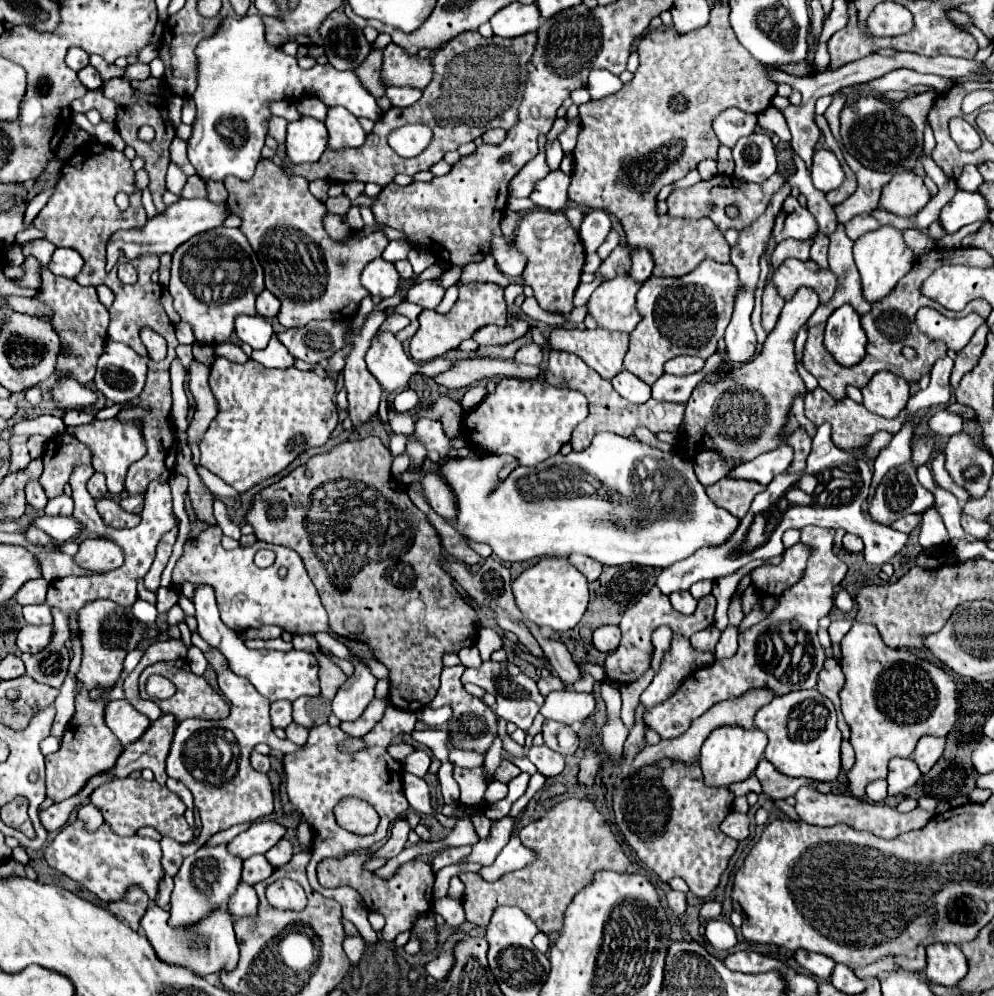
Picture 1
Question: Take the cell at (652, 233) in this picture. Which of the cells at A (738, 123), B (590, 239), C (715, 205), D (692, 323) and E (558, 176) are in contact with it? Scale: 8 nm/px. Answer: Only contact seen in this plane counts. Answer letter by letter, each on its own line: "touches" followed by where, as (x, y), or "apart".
A: touches (722, 111)
B: touches (599, 209)
C: touches (698, 218)
D: touches (692, 269)
E: touches (567, 191)

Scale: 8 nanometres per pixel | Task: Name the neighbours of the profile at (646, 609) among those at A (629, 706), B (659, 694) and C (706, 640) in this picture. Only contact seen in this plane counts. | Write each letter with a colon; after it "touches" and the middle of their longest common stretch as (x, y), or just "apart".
A: touches (637, 678)
B: touches (682, 635)
C: touches (701, 630)

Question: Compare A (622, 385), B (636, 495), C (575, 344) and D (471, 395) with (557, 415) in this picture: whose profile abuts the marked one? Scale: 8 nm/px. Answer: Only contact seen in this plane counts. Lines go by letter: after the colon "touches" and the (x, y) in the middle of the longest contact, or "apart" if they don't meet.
A: apart
B: touches (537, 463)
C: apart
D: touches (476, 405)

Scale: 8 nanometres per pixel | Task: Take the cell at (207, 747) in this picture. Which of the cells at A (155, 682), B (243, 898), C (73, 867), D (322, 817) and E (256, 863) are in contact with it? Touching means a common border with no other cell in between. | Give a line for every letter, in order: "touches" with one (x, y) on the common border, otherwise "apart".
A: apart
B: apart
C: touches (161, 857)
D: touches (295, 751)
E: apart

